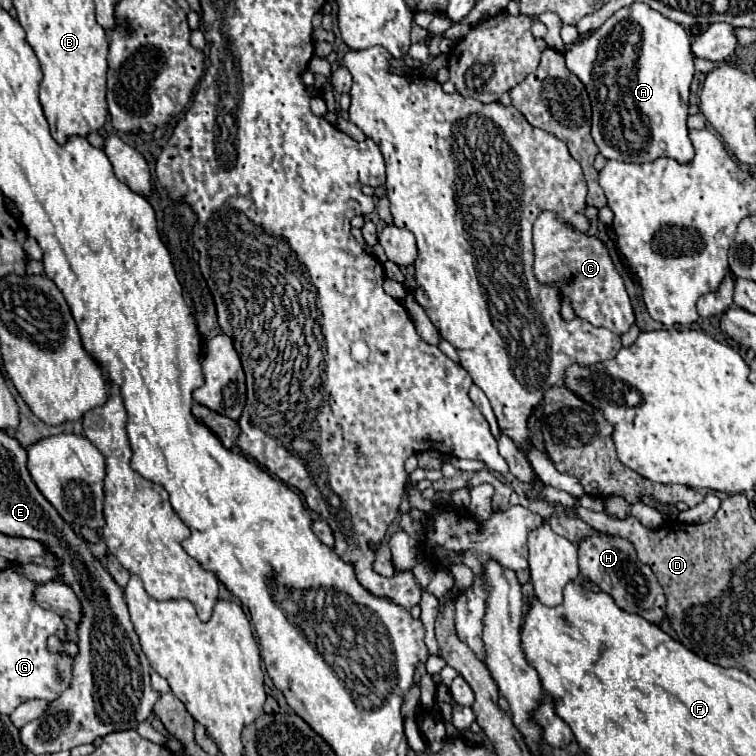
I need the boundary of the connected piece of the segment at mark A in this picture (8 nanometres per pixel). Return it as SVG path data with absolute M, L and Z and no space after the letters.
M632 3L618 9L590 37L566 45L562 53L566 57L568 69L586 85L592 103L592 137L606 159L618 159L626 163L646 163L658 157L672 157L680 163L692 161L694 147L688 137L686 119L694 57L690 51L690 39L678 23L644 3Z

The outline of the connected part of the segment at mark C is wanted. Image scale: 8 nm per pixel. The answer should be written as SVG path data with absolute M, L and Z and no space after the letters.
M544 211L534 223L534 273L542 285L556 285L562 297L570 299L574 313L596 325L622 335L634 323L634 311L624 281L616 271L606 245L594 235L572 229L558 221L556 213Z

